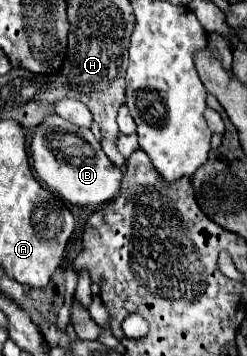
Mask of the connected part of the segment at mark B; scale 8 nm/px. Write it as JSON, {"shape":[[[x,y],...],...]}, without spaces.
{"shape":[[[49,113],[41,125],[35,127],[29,153],[33,159],[33,171],[37,173],[39,181],[73,205],[101,207],[119,195],[123,171],[109,163],[91,129],[73,127],[73,123],[57,117],[55,113]]]}

